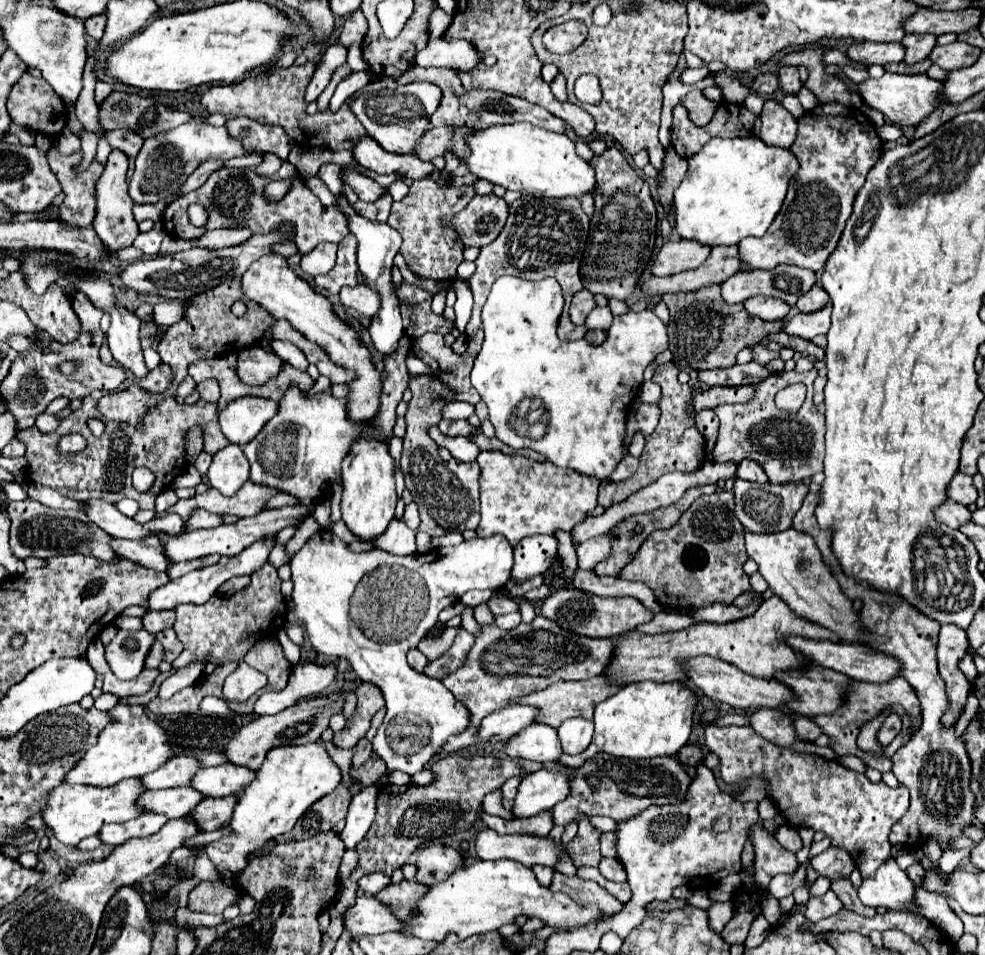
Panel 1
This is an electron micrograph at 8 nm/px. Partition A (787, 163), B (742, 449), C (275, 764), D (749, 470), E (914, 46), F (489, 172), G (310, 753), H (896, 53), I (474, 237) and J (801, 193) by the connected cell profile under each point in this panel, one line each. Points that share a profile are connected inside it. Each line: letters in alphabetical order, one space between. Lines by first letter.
A
B
C G
D
E
F
H
I
J

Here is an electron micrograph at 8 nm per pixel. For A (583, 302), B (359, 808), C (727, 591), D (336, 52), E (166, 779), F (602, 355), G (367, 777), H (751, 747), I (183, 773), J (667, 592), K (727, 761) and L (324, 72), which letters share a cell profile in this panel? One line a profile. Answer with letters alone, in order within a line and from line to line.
A
B
C J
D L
E I
F
G
H K

